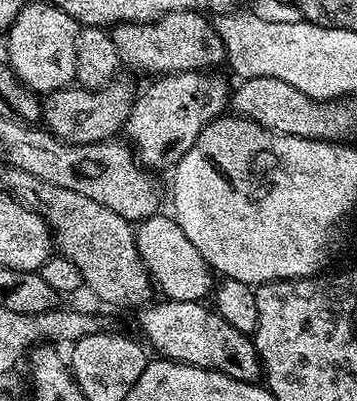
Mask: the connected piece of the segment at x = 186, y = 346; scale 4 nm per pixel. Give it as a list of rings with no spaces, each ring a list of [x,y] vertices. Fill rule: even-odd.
[[[156,300],[151,304],[145,305],[139,311],[139,314],[141,313],[140,330],[144,333],[145,338],[143,338],[143,341],[153,351],[156,349],[155,353],[159,357],[169,358],[171,362],[185,362],[203,370],[222,372],[234,380],[259,383],[262,378],[262,371],[255,341],[249,335],[238,332],[238,328],[234,328],[234,324],[226,324],[226,320],[222,320],[222,316],[217,314],[211,305],[204,305],[208,304],[205,304],[203,301],[173,302],[171,300]]]

